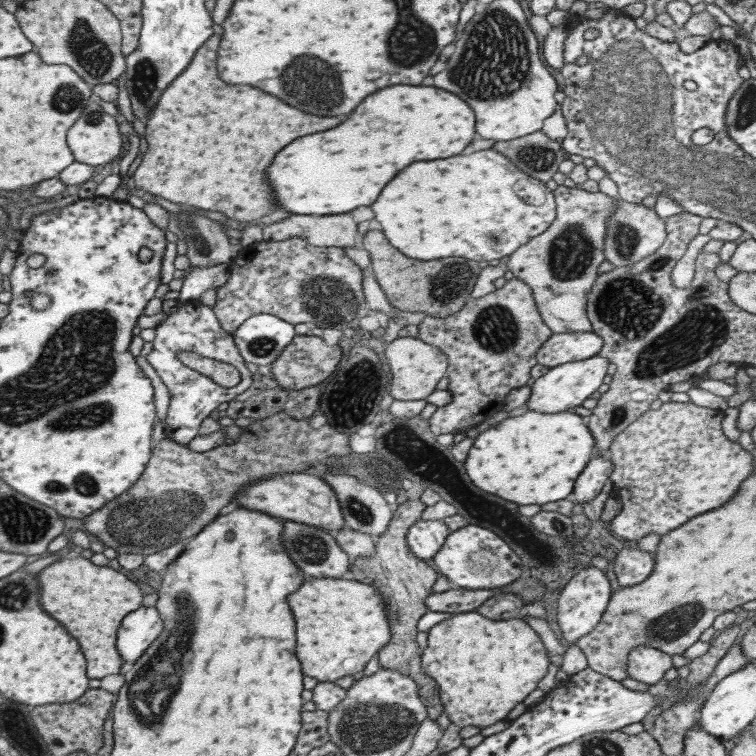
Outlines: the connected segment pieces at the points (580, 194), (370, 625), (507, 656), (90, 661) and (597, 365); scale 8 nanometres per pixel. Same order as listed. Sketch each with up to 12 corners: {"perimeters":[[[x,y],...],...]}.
{"perimeters":[[[557,185],[551,224],[507,258],[552,333],[591,331],[616,200]],[[309,578],[287,604],[318,682],[361,672],[389,642],[375,587]],[[451,614],[420,668],[451,724],[487,728],[547,670],[518,617]],[[80,555],[36,580],[38,605],[79,642],[87,678],[117,674],[116,630],[138,582]],[[597,354],[548,369],[524,409],[572,410],[601,386],[609,363]]]}

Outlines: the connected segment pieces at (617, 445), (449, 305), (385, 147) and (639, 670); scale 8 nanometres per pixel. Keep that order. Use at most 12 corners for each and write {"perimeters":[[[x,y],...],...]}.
{"perimeters":[[[647,409],[613,437],[621,512],[665,535],[725,506],[755,459],[719,409]],[[379,230],[360,236],[388,303],[433,318],[456,313],[480,268],[417,261]],[[387,86],[267,168],[291,215],[369,206],[407,164],[461,154],[471,108]],[[651,645],[629,651],[629,678],[653,686],[671,657]]]}

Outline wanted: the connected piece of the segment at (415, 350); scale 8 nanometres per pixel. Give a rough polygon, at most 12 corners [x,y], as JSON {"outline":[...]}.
{"outline":[[417,337],[385,345],[389,398],[425,400],[446,356]]}

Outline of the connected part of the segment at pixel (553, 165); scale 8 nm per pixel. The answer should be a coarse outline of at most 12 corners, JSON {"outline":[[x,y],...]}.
{"outline":[[539,130],[493,143],[521,172],[544,183],[568,159]]}

